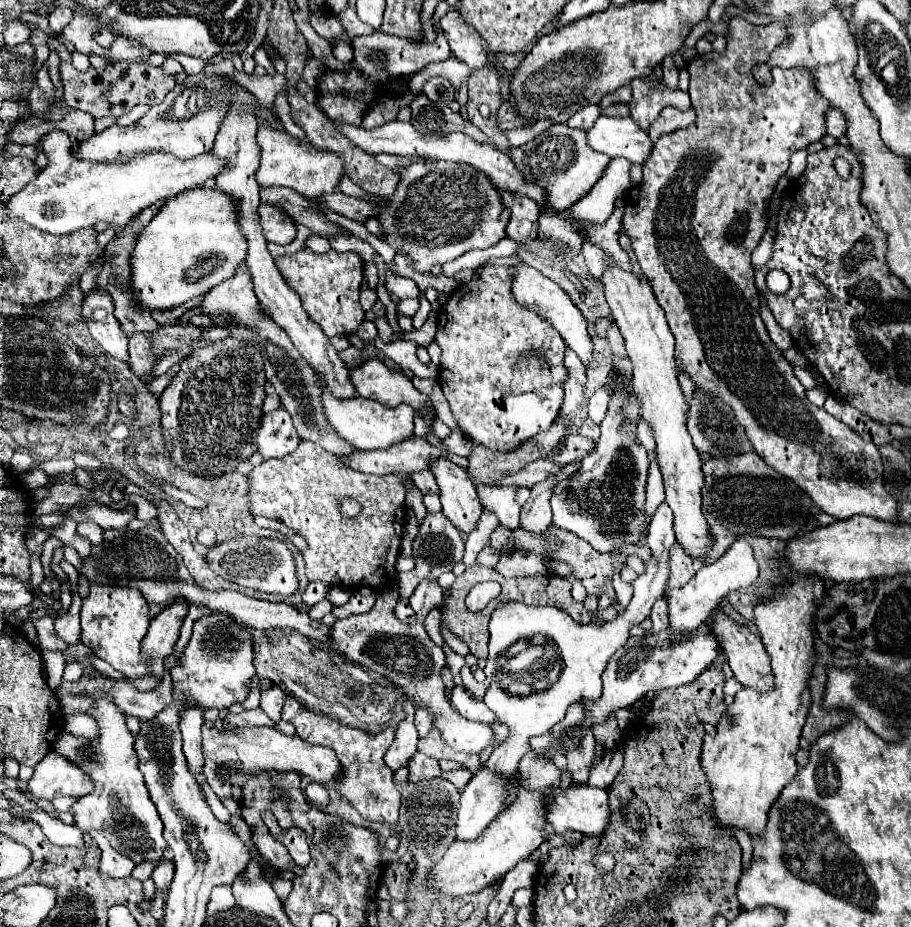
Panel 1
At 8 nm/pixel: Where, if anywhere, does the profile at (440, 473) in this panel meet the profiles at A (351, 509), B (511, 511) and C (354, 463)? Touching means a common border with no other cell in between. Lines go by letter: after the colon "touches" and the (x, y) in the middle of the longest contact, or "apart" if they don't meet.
A: apart
B: touches (479, 498)
C: touches (436, 459)

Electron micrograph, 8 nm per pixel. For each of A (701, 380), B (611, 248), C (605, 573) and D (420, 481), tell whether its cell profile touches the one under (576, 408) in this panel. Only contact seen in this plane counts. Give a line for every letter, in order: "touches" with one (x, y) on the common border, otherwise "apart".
A: apart
B: apart
C: apart
D: apart

